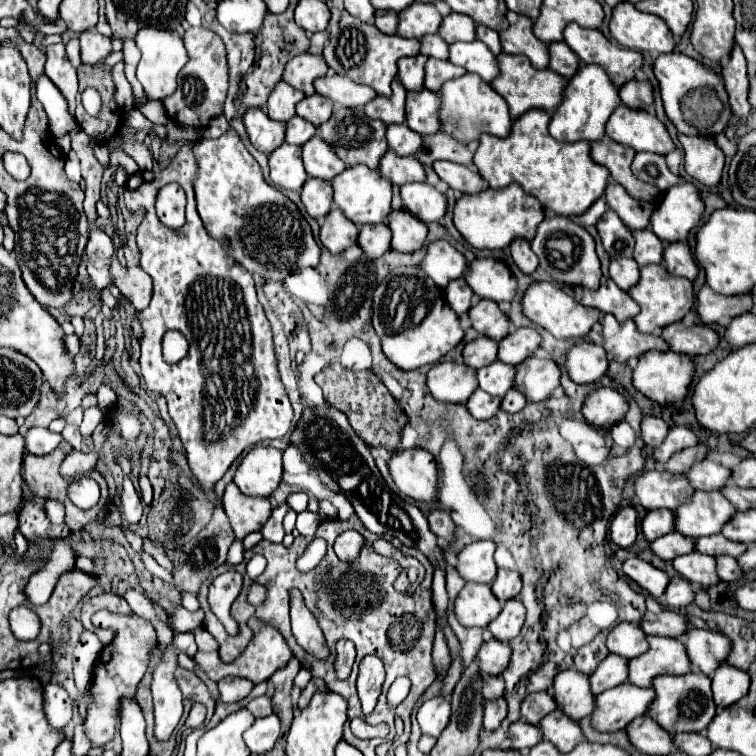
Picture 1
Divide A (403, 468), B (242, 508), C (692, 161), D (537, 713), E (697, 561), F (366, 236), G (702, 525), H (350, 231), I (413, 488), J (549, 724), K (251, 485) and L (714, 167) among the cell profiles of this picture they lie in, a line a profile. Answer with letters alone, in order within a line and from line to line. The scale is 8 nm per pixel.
A I
B
C L
D
E
F
G
H
J
K

